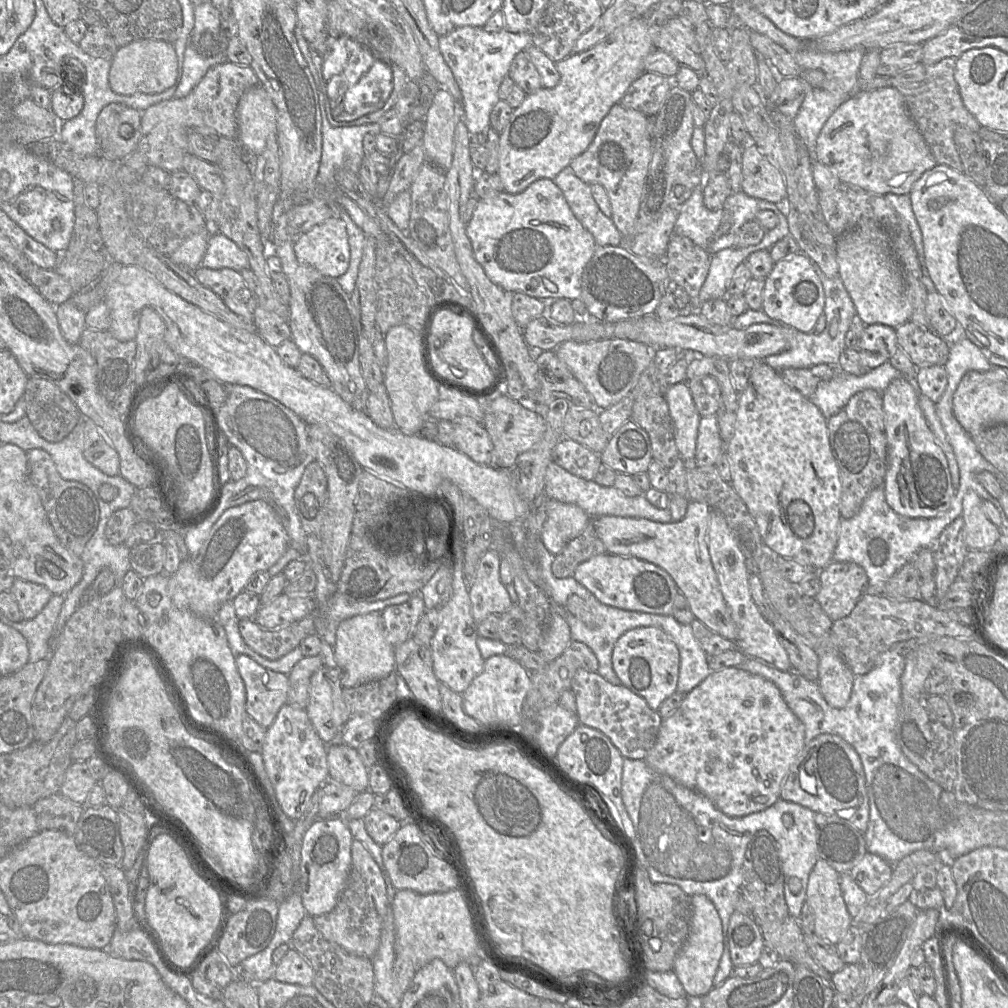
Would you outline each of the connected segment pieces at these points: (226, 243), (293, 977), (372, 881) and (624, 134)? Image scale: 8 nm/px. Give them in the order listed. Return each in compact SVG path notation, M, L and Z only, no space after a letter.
M219 232L210 236L200 266L214 270L230 268L240 272L249 267L246 254L231 239Z
M289 949L276 965L273 978L283 983L310 986L313 982L313 970L297 951Z
M353 839L348 879L334 909L313 917L321 935L347 952L372 959L379 947L380 934L387 914L387 888L380 868L362 842Z
M618 103L601 121L588 148L569 165L582 181L601 185L606 190L611 204L610 218L622 236L629 236L636 222L652 156L653 124L650 117Z

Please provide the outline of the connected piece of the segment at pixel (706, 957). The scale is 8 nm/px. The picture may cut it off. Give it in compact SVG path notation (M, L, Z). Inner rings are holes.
M703 894L691 896L692 916L688 937L674 960L672 971L681 982L687 997L704 997L714 987L713 979L723 954L722 922L713 903Z

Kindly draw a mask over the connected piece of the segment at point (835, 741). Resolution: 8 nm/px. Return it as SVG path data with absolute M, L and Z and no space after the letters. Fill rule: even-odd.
M820 734L805 743L782 782L780 799L799 804L815 813L835 815L862 833L867 830L869 802L861 759L855 749L838 735ZM804 772L815 777L817 784L815 794L801 788L800 775Z

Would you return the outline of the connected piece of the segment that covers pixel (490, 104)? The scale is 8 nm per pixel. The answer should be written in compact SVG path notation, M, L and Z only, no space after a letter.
M474 26L458 27L439 36L440 52L461 90L462 118L471 135L490 129L490 113L499 101L499 87L509 74L514 57L531 44L530 33L486 32Z

